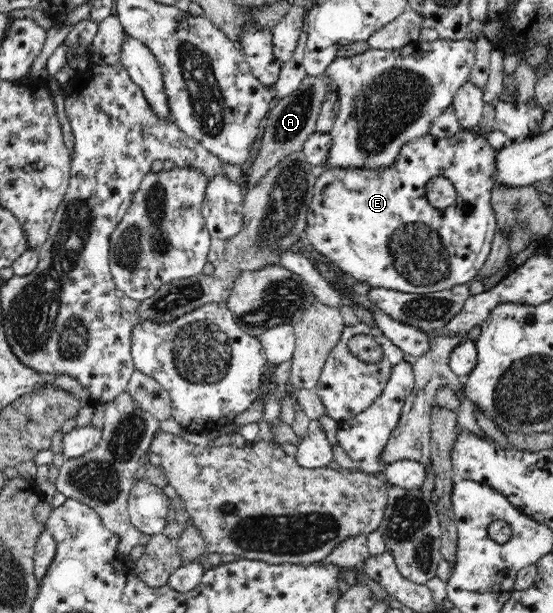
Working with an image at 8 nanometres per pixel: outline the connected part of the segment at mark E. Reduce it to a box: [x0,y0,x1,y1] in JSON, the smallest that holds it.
[305,129,497,294]

